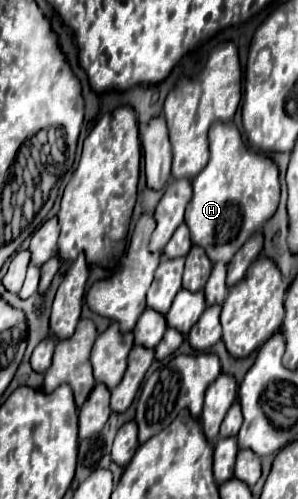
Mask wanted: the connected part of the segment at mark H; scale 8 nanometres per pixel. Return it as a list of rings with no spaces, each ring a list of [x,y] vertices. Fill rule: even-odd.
[[[213,123],[209,127],[209,163],[191,181],[193,199],[185,211],[191,241],[205,249],[207,257],[229,263],[247,237],[263,227],[279,205],[279,169],[269,157],[245,147],[233,123]]]

